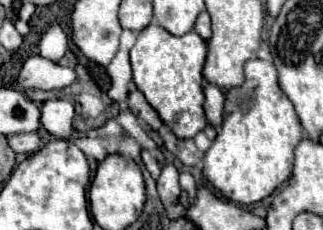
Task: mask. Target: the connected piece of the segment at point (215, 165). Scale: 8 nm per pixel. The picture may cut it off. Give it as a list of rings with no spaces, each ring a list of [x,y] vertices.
[[[250,59],[244,65],[244,85],[230,89],[224,103],[224,123],[218,129],[212,147],[204,155],[204,177],[230,201],[250,205],[268,197],[292,175],[294,151],[304,139],[300,119],[292,101],[278,85],[278,73],[272,61]]]

